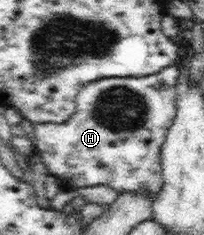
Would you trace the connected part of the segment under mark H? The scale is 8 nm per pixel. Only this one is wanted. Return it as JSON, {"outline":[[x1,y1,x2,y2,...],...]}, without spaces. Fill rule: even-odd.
{"outline":[[178,66,161,69,144,77,104,78,80,88,76,99,76,113,66,123,34,124,35,152,42,158,49,175,62,181,62,190,77,187,107,185,116,193,134,193,144,189,152,201,162,189,161,147,177,115]]}

